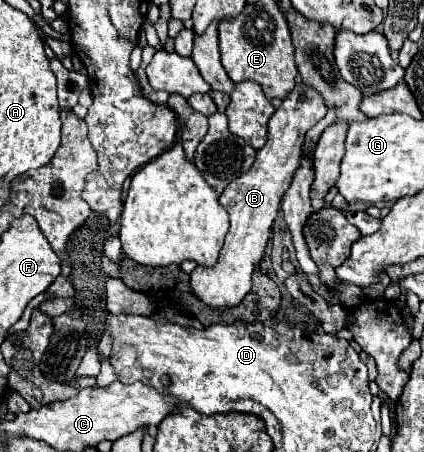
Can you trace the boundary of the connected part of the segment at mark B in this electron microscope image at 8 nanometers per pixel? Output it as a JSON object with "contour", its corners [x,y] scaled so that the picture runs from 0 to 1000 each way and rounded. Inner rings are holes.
{"contour":[[[700,188],[677,219],[667,219],[663,237],[644,250],[634,263],[634,294],[620,330],[606,334],[597,369],[573,383],[564,396],[545,400],[531,423],[517,436],[517,449],[540,471],[540,515],[531,524],[517,577],[507,591],[465,591],[446,608],[446,635],[474,670],[502,684],[526,679],[554,679],[568,670],[568,662],[592,644],[597,635],[597,604],[616,586],[630,551],[630,533],[639,524],[639,498],[658,467],[658,445],[672,418],[686,405],[691,378],[705,369],[710,347],[710,321],[719,308],[719,294],[771,250],[771,237],[762,228],[762,215],[724,192]]]}

